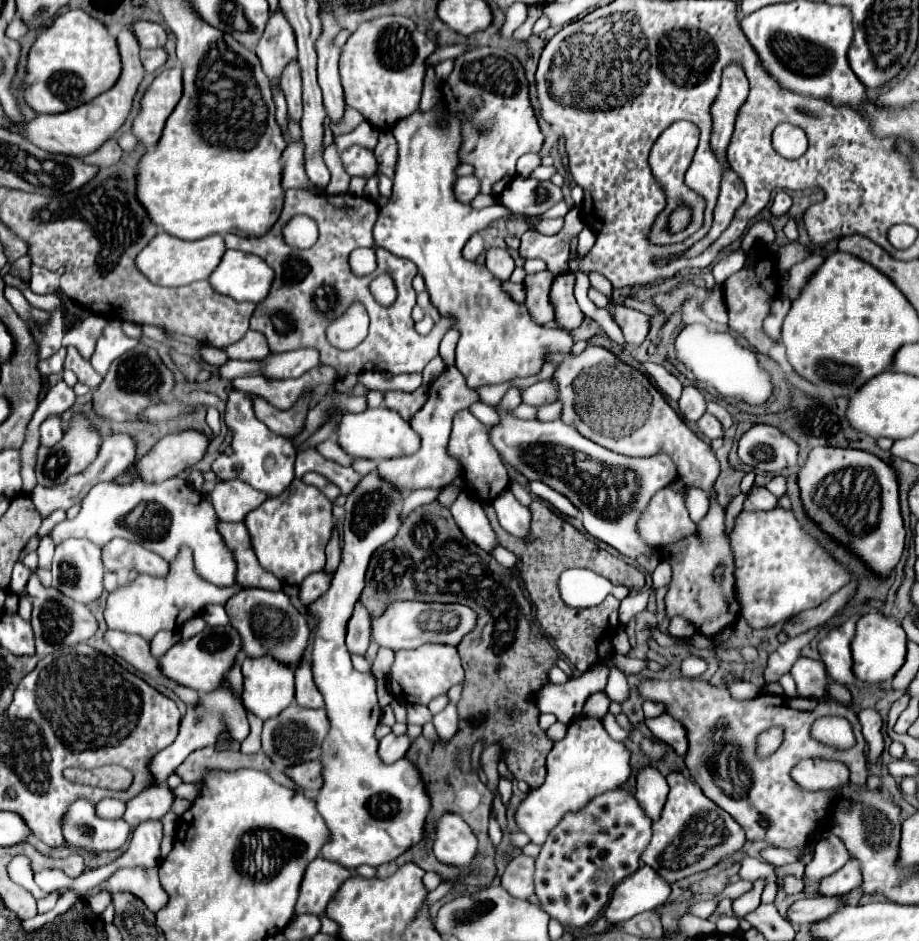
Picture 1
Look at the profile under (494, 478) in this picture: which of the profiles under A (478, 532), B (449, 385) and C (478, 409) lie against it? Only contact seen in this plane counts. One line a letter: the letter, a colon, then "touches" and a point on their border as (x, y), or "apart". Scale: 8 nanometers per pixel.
A: touches (473, 495)
B: touches (448, 441)
C: touches (477, 418)

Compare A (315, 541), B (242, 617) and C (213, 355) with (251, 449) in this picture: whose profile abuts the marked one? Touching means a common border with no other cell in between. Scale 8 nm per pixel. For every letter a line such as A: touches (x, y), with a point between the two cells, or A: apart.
A: touches (282, 492)
B: apart
C: apart

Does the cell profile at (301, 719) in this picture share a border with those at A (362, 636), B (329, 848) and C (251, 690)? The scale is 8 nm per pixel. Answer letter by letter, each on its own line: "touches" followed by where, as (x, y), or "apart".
A: apart
B: touches (326, 733)
C: touches (278, 713)

